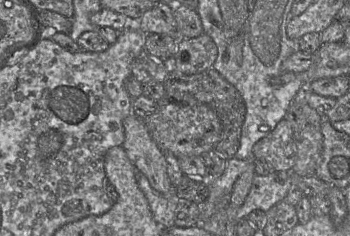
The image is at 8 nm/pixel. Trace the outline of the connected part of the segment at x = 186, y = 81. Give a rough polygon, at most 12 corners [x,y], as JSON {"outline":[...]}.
{"outline":[[214,68],[171,70],[167,100],[200,102],[216,112],[225,160],[240,147],[246,104]]}

